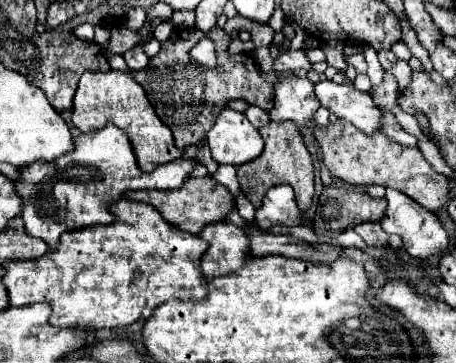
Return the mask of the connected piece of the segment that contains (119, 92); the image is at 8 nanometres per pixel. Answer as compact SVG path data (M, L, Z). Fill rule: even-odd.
M84 72L78 90L74 96L74 108L72 108L72 124L80 132L90 132L90 130L100 130L108 122L116 124L122 128L136 152L138 166L144 172L152 172L156 166L172 162L182 156L182 152L174 146L172 132L162 124L162 120L156 116L152 104L148 102L142 86L130 76L130 72Z

